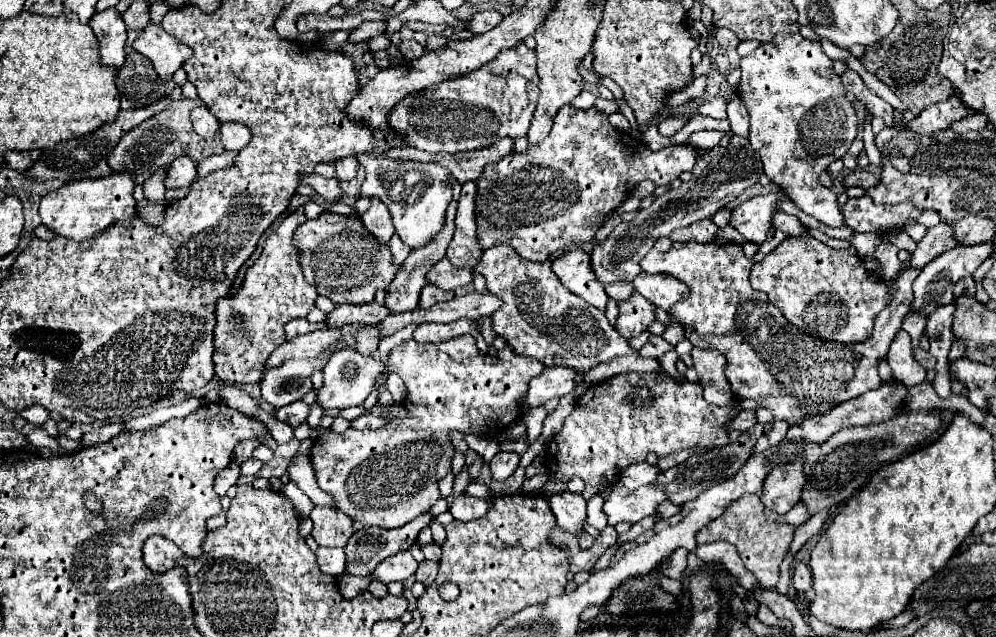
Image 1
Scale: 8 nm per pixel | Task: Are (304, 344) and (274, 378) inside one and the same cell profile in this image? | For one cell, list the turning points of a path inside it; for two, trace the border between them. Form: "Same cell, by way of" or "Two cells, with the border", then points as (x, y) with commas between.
Two cells, with the border (266, 368), (280, 367), (283, 363), (286, 363), (290, 360), (319, 358), (323, 354), (324, 350), (333, 348)

